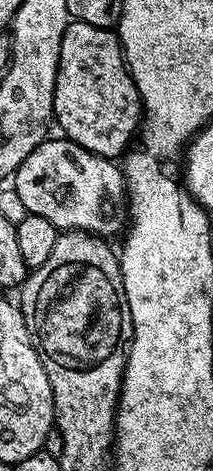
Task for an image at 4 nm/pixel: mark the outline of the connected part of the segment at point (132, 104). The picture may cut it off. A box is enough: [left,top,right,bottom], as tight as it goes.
[54,20,143,159]

